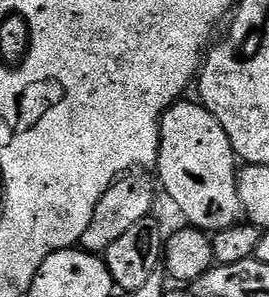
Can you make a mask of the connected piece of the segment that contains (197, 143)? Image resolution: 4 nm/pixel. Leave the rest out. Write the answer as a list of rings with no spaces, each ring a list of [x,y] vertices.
[[[177,101],[173,103],[172,106],[168,108],[168,112],[164,116],[162,116],[162,118],[160,118],[160,152],[158,153],[158,157],[156,158],[155,170],[157,172],[160,171],[161,184],[159,183],[159,186],[162,188],[162,191],[163,191],[162,186],[164,186],[164,191],[166,194],[169,195],[170,198],[172,198],[173,205],[176,206],[177,209],[180,210],[181,213],[184,214],[186,218],[188,218],[185,220],[187,220],[187,222],[191,224],[191,226],[195,227],[197,231],[202,231],[205,233],[215,233],[221,231],[222,229],[226,229],[227,227],[233,227],[233,225],[238,222],[238,220],[241,218],[242,215],[240,209],[240,202],[238,201],[238,185],[236,184],[236,176],[238,174],[238,160],[236,158],[236,151],[230,145],[230,137],[226,137],[226,129],[222,129],[222,125],[218,125],[218,121],[216,120],[216,118],[213,115],[211,115],[210,112],[208,112],[208,110],[205,109],[203,103],[199,101],[193,101],[193,103],[184,103],[184,102],[185,101]]]

